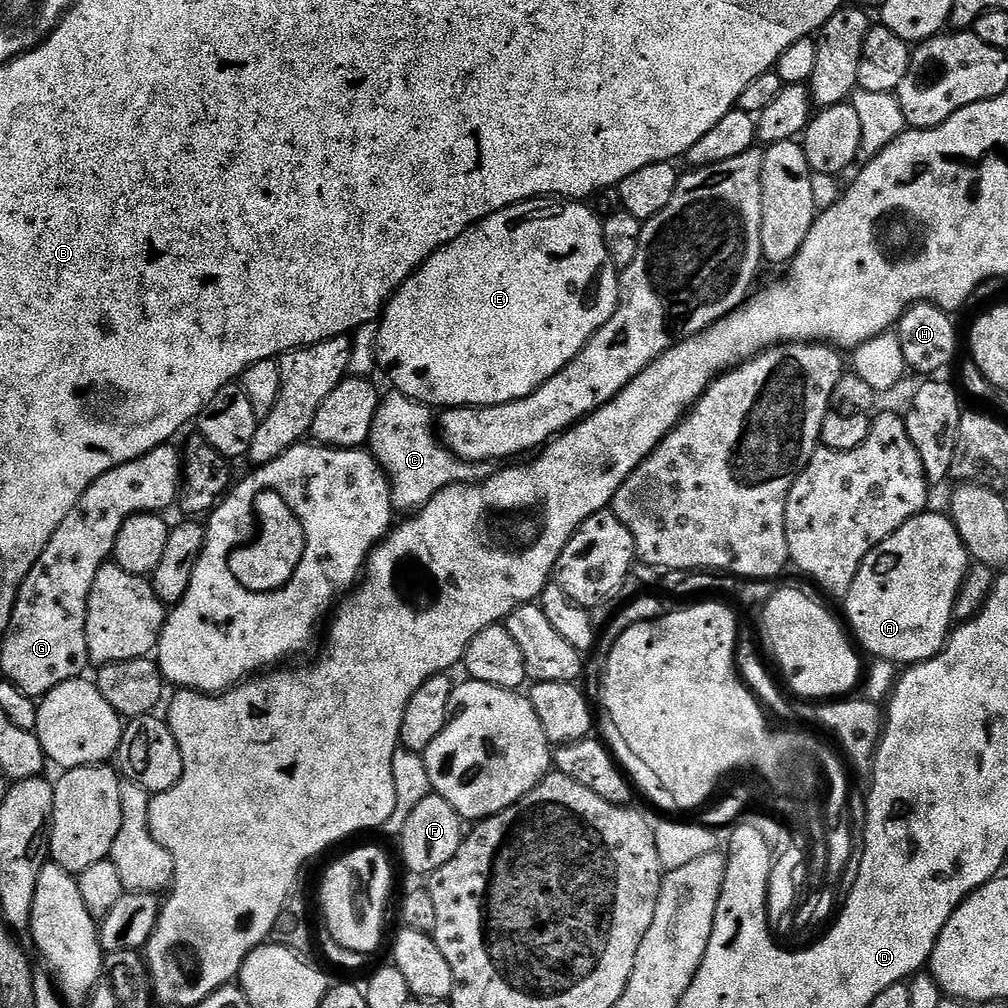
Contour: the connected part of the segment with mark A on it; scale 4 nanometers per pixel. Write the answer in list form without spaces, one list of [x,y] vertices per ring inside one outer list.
[[[925,510],[910,518],[901,528],[894,530],[886,542],[866,554],[854,578],[854,586],[850,586],[843,601],[848,611],[848,620],[852,623],[851,635],[858,644],[860,639],[859,647],[873,652],[873,657],[890,660],[897,666],[921,664],[923,660],[934,658],[943,650],[954,627],[956,599],[968,576],[970,557],[951,515],[944,513],[943,516],[940,512],[932,511]]]

